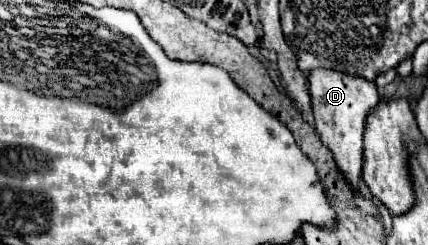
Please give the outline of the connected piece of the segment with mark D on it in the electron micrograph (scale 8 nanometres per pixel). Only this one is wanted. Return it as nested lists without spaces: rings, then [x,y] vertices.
[[[312,72],[310,78],[310,96],[312,96],[312,112],[316,120],[316,130],[322,138],[322,144],[332,150],[338,170],[350,184],[354,192],[358,192],[358,184],[362,180],[362,164],[364,164],[364,130],[366,118],[372,108],[380,102],[374,82],[358,80],[358,76],[342,76],[342,72]]]

